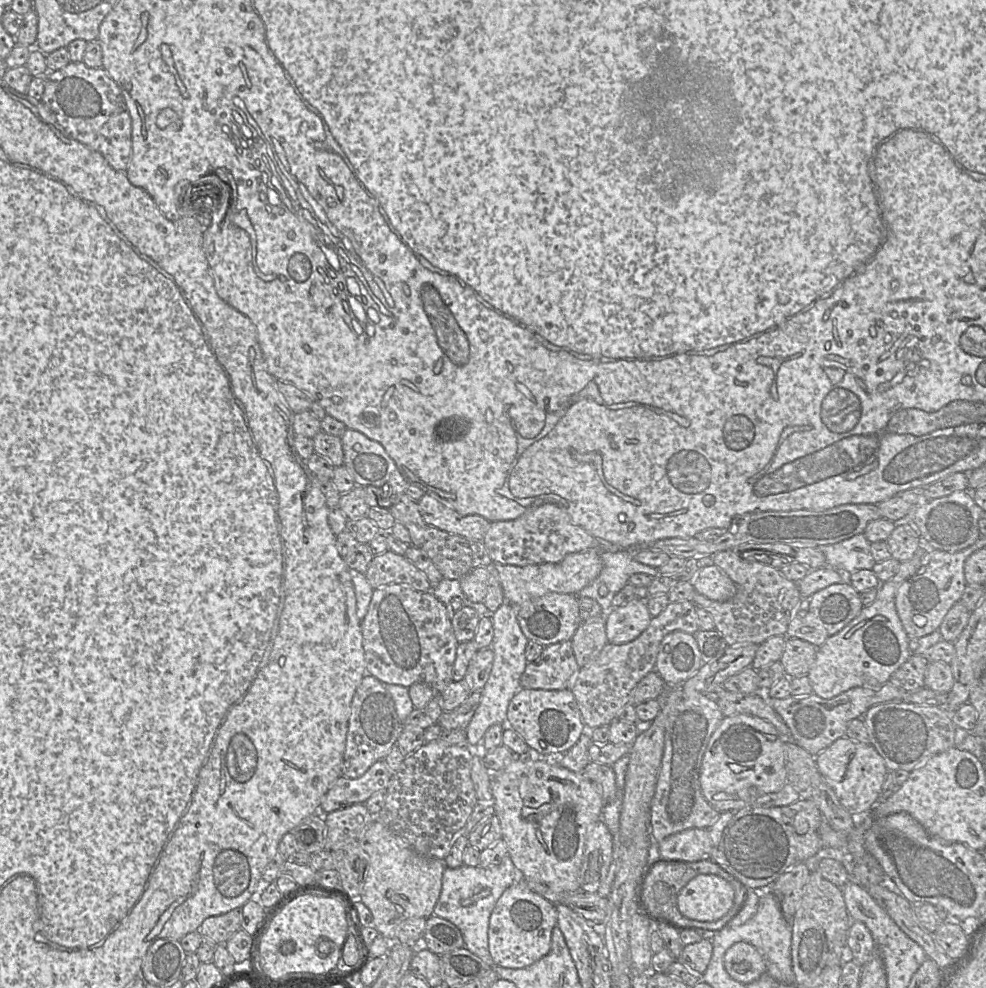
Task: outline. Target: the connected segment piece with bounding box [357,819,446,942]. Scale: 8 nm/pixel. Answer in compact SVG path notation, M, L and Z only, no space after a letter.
M375 819L357 839L369 856L360 901L373 916L373 927L387 941L396 940L398 926L410 918L429 918L439 899L444 860L423 857L381 821Z

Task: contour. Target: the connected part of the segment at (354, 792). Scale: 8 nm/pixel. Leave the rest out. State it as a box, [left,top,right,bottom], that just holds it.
[319,759,393,814]

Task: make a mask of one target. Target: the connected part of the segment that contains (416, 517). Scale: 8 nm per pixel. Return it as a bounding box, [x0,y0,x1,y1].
[389,493,493,579]

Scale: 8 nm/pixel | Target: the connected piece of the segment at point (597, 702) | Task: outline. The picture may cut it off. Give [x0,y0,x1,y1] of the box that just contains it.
[571,601,700,729]

